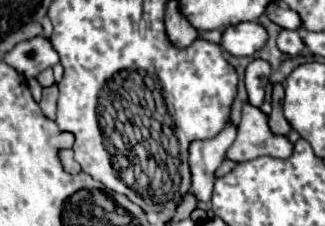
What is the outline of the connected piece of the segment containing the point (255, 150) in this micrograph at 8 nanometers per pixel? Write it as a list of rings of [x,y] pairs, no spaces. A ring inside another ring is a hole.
[[[249,103],[243,107],[243,119],[237,129],[237,139],[227,151],[227,159],[241,163],[261,155],[287,159],[293,153],[293,143],[285,135],[275,135],[269,129],[269,117]]]

